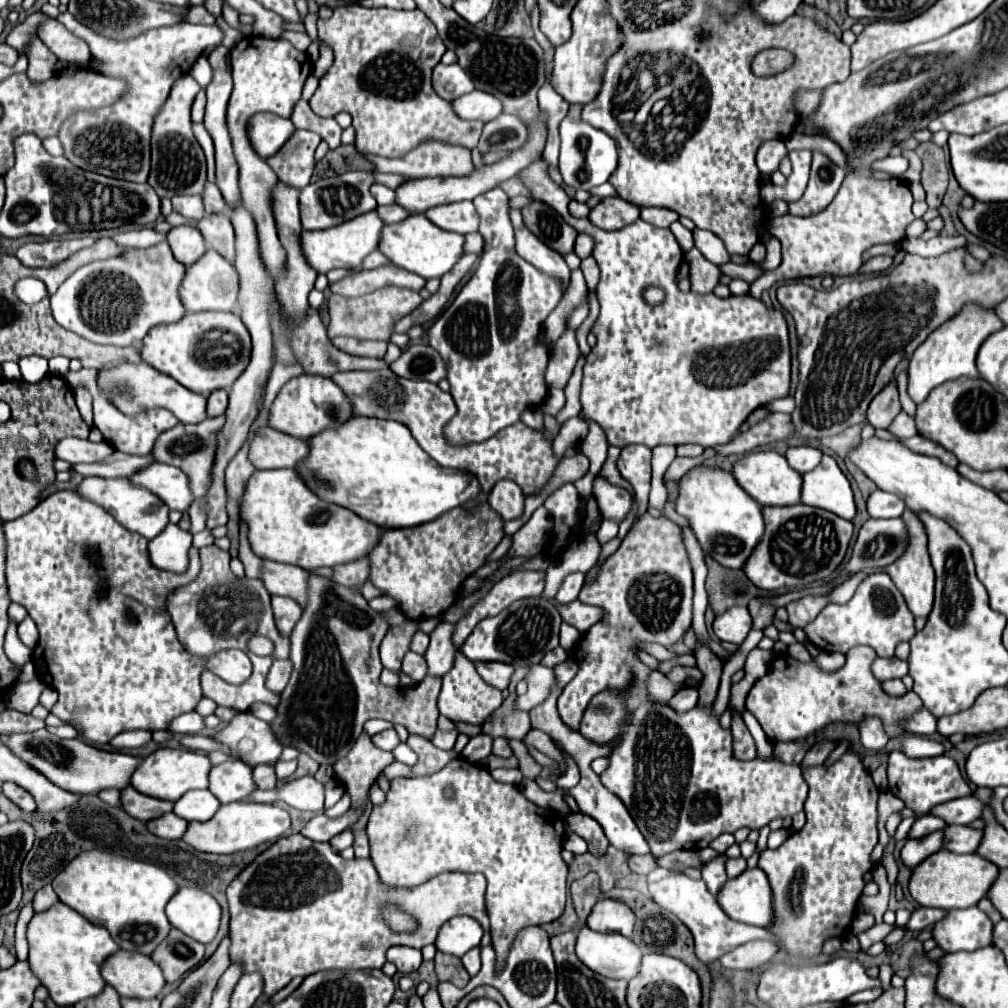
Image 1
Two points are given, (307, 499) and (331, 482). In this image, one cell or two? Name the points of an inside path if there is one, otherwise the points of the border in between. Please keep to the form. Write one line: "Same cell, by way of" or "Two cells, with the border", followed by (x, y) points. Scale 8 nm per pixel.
Two cells, with the border (298, 472), (300, 472), (301, 478), (305, 479), (307, 486), (319, 498), (345, 507)

